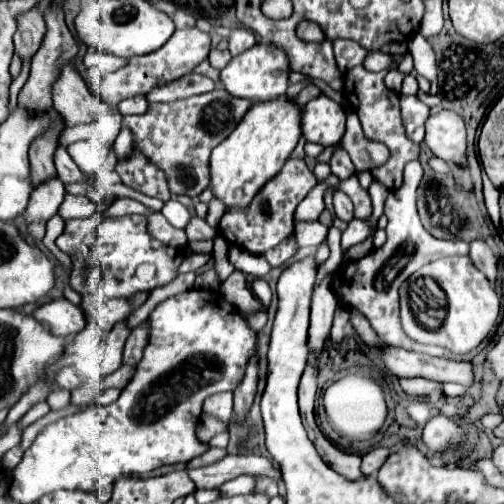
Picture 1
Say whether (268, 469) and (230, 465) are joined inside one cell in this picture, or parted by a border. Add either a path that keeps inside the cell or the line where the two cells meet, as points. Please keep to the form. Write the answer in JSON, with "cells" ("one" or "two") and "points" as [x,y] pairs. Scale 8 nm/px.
{"cells":"one","points":[[249,465]]}

